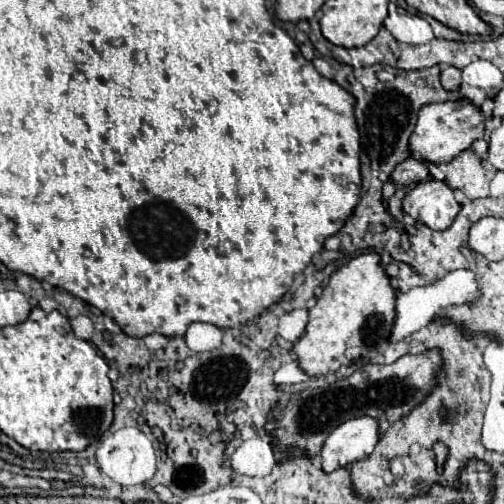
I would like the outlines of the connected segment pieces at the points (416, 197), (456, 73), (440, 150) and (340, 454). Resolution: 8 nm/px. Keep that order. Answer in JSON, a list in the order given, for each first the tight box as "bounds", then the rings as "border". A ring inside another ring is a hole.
[{"bounds":[403,180,461,230],"border":[[[423,180],[415,184],[403,198],[403,212],[427,224],[433,230],[445,230],[455,220],[461,206],[453,190],[443,180]]]},{"bounds":[441,66,461,90],"border":[[[455,66],[441,68],[441,84],[445,90],[457,90],[461,84],[461,70]]]},{"bounds":[411,100,485,164],"border":[[[447,100],[447,102],[431,102],[423,104],[419,110],[417,126],[411,134],[411,152],[419,152],[425,162],[443,164],[455,158],[455,154],[471,148],[471,144],[485,136],[485,114],[479,106],[469,100]]]},{"bounds":[321,416,379,472],"border":[[[371,416],[351,418],[339,424],[321,450],[321,468],[333,472],[351,462],[363,460],[379,442],[379,424]]]}]

